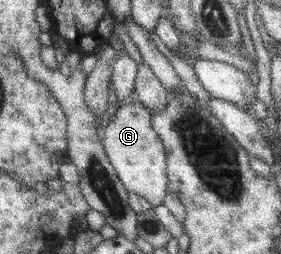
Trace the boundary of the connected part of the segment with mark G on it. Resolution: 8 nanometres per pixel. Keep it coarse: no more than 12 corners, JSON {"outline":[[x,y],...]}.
{"outline":[[140,105],[104,121],[103,149],[129,192],[168,192],[166,151]]}

